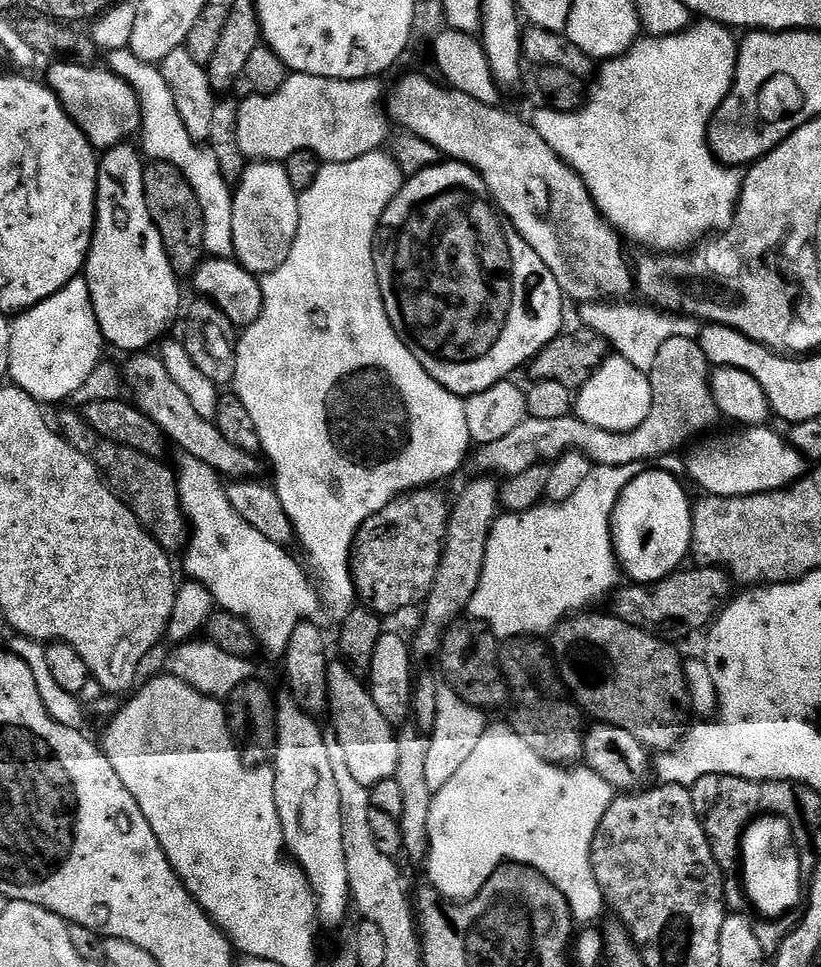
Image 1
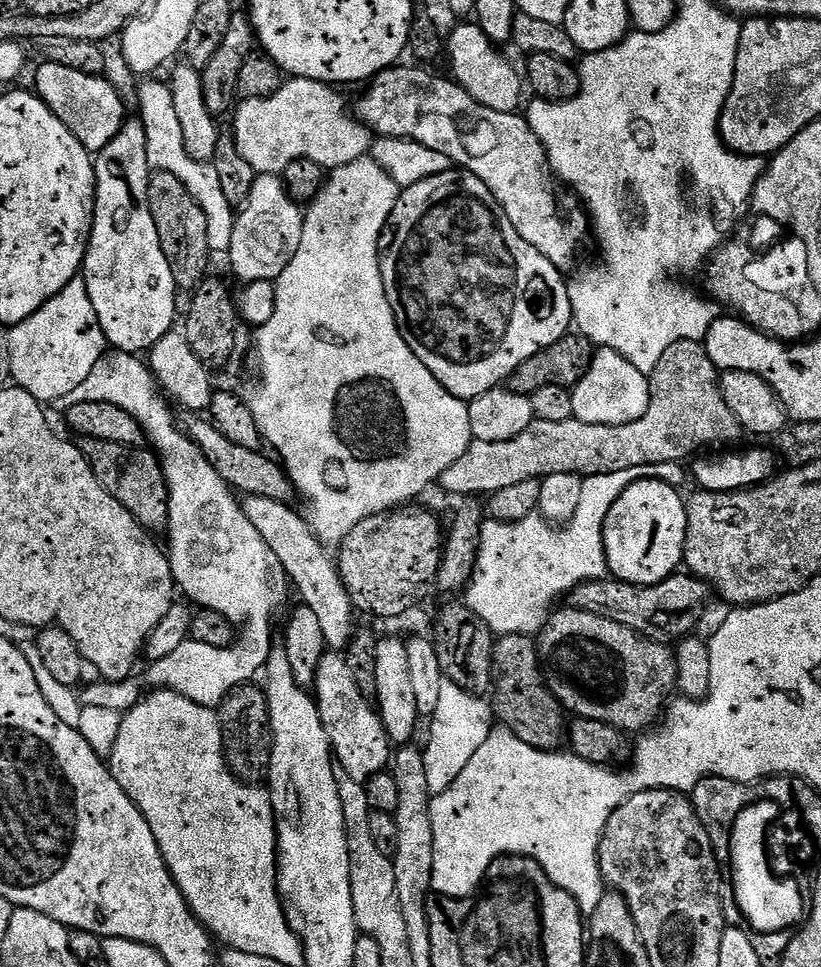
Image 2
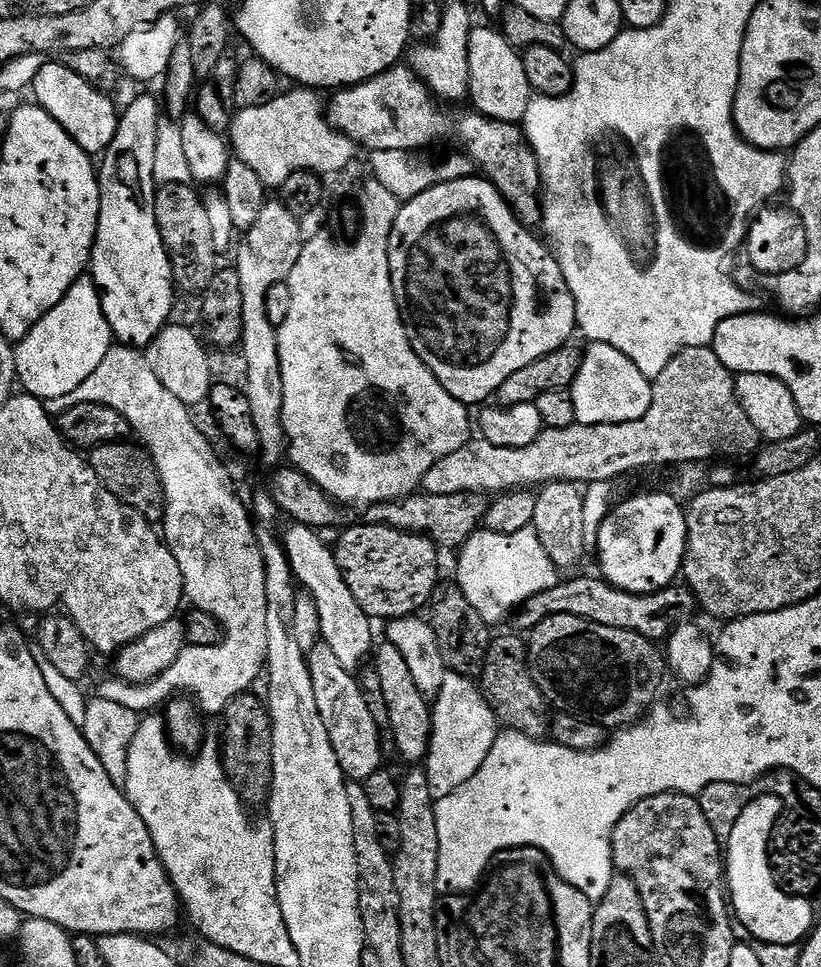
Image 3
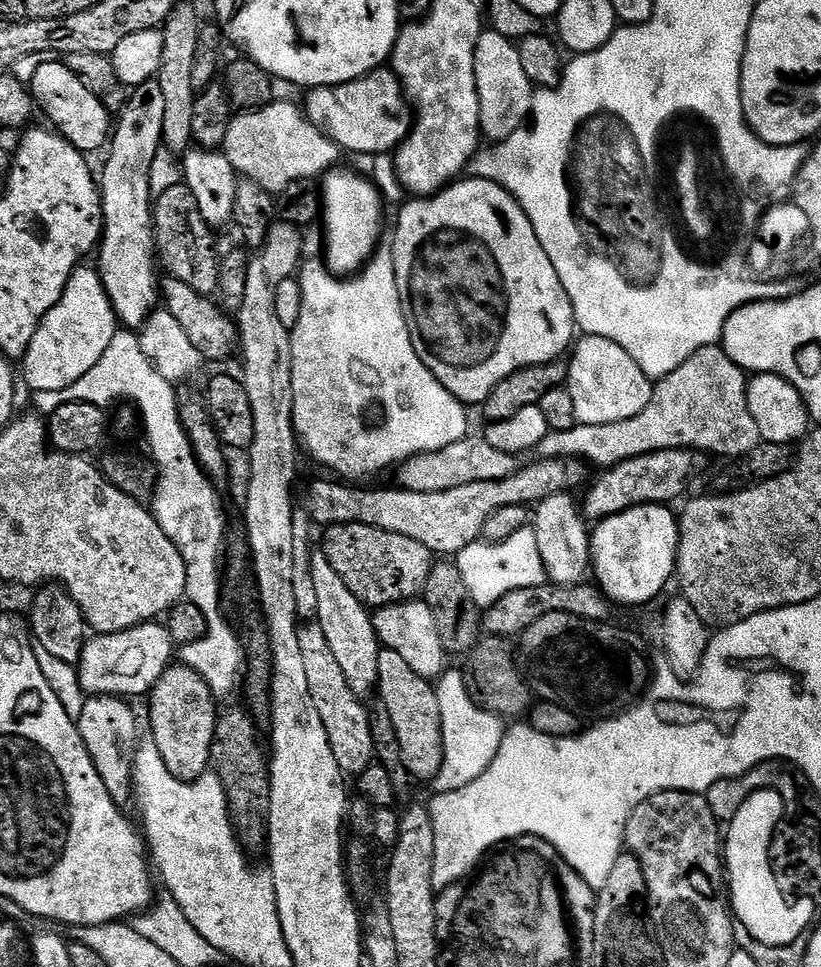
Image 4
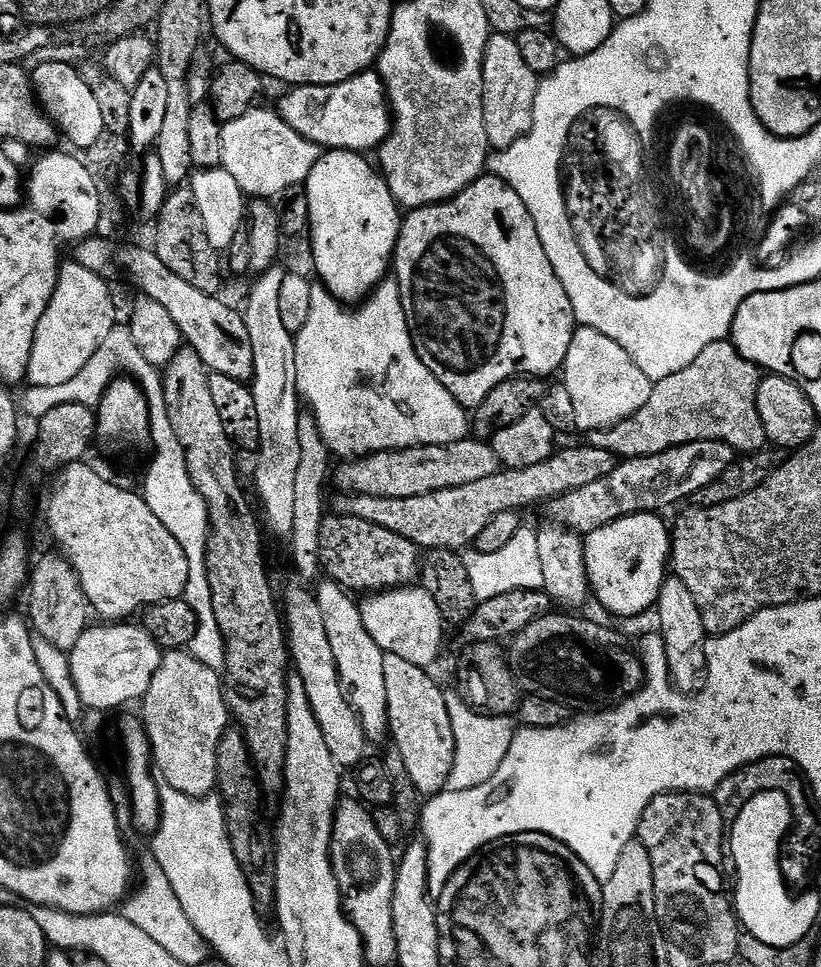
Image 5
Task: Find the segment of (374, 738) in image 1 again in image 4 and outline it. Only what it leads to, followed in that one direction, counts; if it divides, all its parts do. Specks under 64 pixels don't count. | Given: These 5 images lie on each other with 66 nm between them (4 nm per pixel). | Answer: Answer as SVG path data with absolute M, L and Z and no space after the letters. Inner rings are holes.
M308 622L299 629L298 647L302 650L310 695L313 696L314 706L322 718L322 726L326 726L330 750L334 750L334 762L338 762L345 777L358 777L374 760L374 739L371 738L369 709L365 701L350 690L350 685L346 683L346 674L342 674L338 667L338 661L330 651L330 642L326 642L326 634L322 634L319 623Z

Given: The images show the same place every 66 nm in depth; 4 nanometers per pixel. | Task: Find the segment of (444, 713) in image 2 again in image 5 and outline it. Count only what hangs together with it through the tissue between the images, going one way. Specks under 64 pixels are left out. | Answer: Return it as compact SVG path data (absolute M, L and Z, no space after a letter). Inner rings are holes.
M450 690L445 693L446 708L452 722L452 732L455 738L455 752L452 758L452 767L447 771L445 789L449 792L465 792L492 779L494 773L506 758L510 750L510 742L516 733L512 720L504 716L484 716L473 711L459 696L459 693Z

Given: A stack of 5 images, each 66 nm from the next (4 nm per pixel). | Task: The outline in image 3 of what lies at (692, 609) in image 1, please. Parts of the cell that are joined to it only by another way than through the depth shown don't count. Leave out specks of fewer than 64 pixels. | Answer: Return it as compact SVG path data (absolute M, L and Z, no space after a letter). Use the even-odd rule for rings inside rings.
M599 575L596 576L561 579L560 583L550 590L542 590L542 594L534 594L534 598L520 605L514 621L516 620L518 627L531 630L554 614L574 614L590 622L598 622L598 626L614 626L614 630L630 630L642 634L650 641L664 642L677 624L691 617L688 615L691 614L692 608L697 607L696 597L684 586L680 586L680 589L669 586L656 592L627 592L609 584Z

